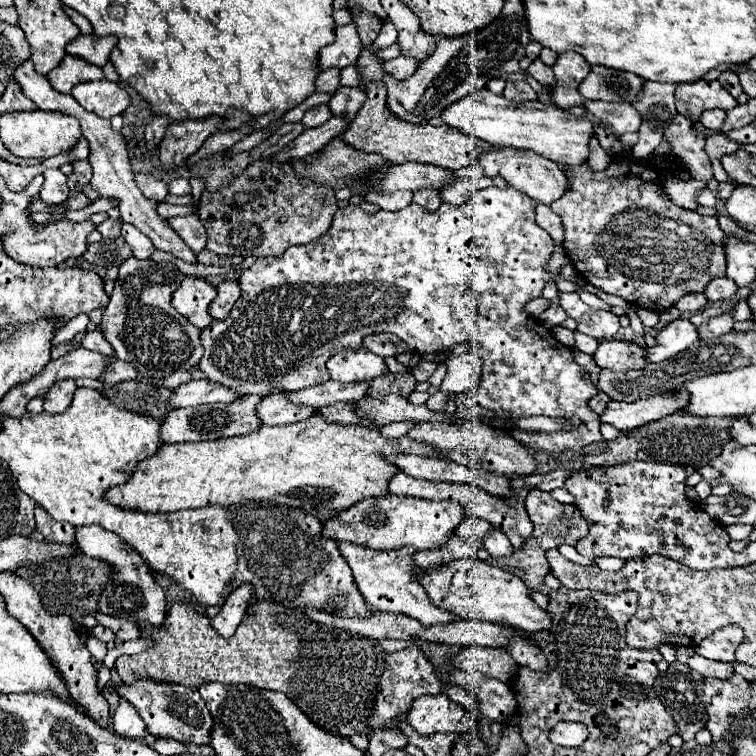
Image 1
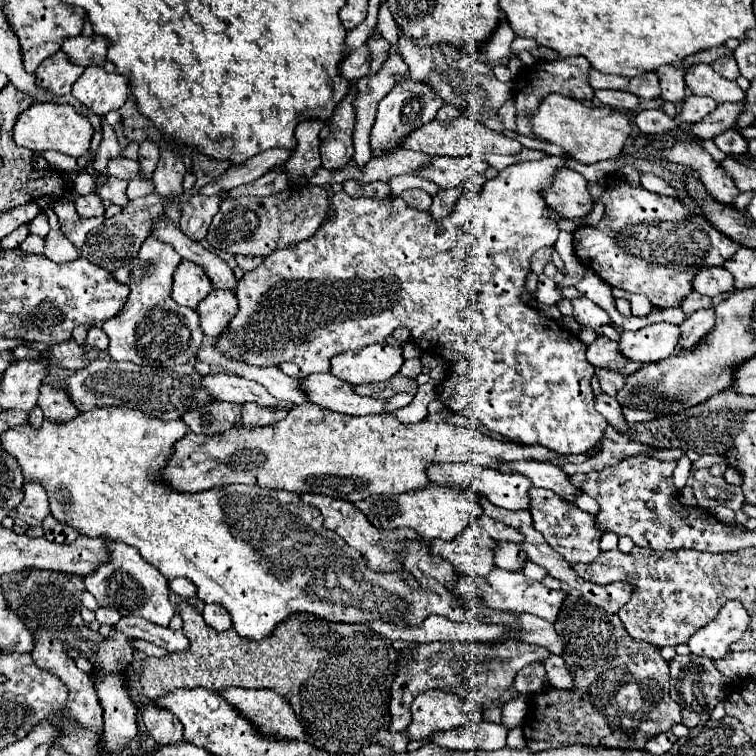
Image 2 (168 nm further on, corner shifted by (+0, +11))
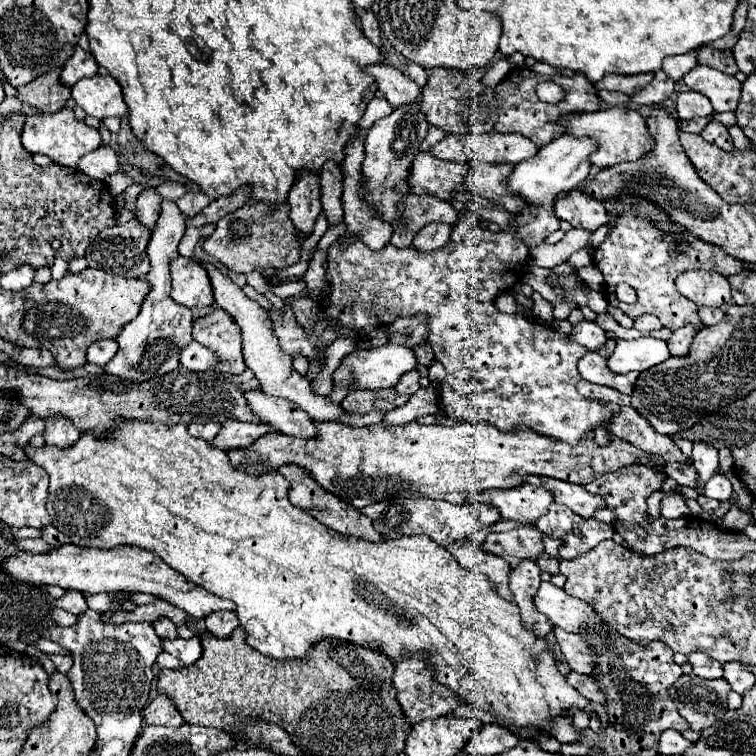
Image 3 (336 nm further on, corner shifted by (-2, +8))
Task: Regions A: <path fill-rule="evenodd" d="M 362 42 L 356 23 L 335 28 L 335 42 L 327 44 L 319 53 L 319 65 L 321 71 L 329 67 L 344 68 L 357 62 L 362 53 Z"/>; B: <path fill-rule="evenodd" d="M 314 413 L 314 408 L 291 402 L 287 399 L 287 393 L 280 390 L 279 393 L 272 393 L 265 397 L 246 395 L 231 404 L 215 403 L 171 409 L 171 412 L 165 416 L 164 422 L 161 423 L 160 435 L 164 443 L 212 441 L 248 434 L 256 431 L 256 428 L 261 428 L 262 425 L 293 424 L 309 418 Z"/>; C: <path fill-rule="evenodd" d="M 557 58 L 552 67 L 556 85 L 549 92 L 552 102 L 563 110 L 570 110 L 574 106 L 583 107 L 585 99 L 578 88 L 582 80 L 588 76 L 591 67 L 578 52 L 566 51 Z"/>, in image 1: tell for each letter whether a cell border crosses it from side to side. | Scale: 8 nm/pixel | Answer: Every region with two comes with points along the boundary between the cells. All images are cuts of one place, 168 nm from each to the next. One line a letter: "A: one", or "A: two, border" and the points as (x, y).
A: one
B: two, border (262, 397), (255, 406), (256, 415), (262, 424)
C: one

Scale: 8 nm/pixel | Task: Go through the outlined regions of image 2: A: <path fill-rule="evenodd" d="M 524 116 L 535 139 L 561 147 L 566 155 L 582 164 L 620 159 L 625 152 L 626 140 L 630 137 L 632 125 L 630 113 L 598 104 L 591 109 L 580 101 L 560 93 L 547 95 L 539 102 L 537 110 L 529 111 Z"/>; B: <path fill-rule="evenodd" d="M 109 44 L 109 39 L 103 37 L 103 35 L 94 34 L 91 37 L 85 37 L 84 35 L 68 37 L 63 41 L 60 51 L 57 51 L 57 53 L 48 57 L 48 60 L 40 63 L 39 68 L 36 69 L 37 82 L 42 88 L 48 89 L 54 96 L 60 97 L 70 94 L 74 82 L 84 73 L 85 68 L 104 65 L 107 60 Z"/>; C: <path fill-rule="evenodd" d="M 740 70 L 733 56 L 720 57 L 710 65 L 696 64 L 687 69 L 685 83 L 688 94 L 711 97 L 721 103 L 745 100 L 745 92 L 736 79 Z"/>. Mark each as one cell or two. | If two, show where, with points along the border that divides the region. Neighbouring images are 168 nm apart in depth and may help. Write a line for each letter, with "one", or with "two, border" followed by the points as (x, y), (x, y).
A: one
B: two, border (60, 50), (73, 62), (84, 68)
C: two, border (711, 68), (721, 76), (735, 81)

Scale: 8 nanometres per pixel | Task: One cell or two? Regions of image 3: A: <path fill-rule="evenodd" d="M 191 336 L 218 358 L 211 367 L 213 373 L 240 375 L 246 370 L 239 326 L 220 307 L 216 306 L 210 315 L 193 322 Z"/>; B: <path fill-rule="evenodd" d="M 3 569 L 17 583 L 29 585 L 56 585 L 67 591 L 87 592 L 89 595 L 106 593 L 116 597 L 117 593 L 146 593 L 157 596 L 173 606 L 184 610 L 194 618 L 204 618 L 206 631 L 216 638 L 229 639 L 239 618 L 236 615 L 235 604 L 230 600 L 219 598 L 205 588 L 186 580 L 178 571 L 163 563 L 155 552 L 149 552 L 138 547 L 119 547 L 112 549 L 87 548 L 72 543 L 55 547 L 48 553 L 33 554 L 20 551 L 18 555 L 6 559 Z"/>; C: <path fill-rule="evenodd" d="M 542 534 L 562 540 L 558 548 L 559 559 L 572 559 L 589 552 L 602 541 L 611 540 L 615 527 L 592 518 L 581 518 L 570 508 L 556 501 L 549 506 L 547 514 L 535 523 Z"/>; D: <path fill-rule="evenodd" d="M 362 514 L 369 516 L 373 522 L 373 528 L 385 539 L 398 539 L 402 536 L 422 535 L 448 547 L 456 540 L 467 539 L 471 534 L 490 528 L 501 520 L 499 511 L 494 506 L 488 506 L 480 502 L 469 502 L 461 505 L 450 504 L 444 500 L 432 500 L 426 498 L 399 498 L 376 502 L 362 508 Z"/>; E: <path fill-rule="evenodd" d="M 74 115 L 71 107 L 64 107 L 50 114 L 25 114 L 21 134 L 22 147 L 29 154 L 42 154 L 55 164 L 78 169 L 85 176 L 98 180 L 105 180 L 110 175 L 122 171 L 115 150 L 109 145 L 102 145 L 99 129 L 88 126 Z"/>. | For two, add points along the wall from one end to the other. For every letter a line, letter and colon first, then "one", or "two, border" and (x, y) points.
A: one
B: two, border (234, 612), (227, 610), (214, 611), (205, 619)
C: one
D: one
E: two, border (101, 145), (86, 153), (77, 162), (77, 168)

